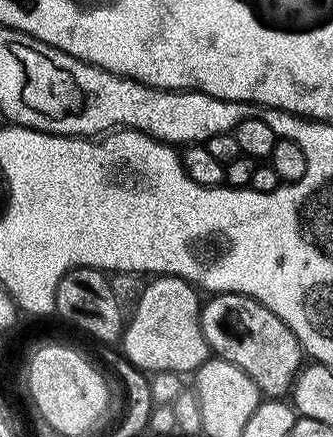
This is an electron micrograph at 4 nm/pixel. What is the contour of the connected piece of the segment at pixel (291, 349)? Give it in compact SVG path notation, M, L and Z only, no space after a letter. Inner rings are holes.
M213 294L210 299L201 307L201 327L210 351L247 372L265 398L285 398L303 365L295 332L271 308L246 294Z

